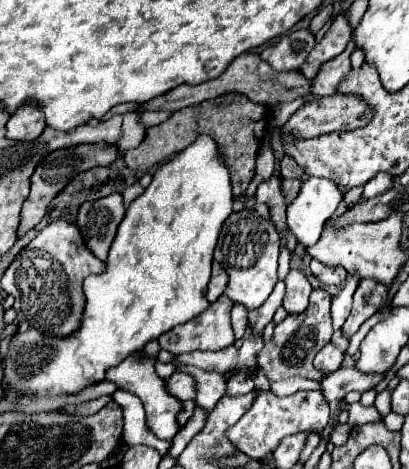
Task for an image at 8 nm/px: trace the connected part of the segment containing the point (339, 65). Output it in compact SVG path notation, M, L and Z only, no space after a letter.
M351 38L345 52L341 52L337 58L333 58L333 60L325 62L325 66L321 66L317 78L313 80L313 94L317 94L317 96L337 94L341 78L345 78L351 72L350 55L354 49L355 43Z

